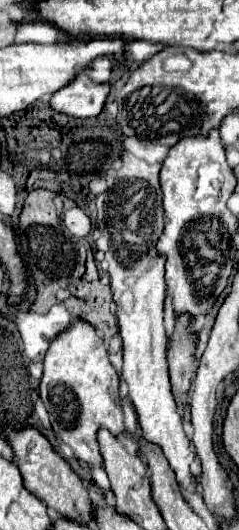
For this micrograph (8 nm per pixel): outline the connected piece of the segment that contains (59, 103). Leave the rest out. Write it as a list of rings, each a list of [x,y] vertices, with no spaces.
[[[77,75],[73,81],[69,81],[65,87],[49,97],[49,107],[57,113],[65,113],[71,117],[97,117],[103,109],[107,93],[107,83],[99,85],[85,75]]]

